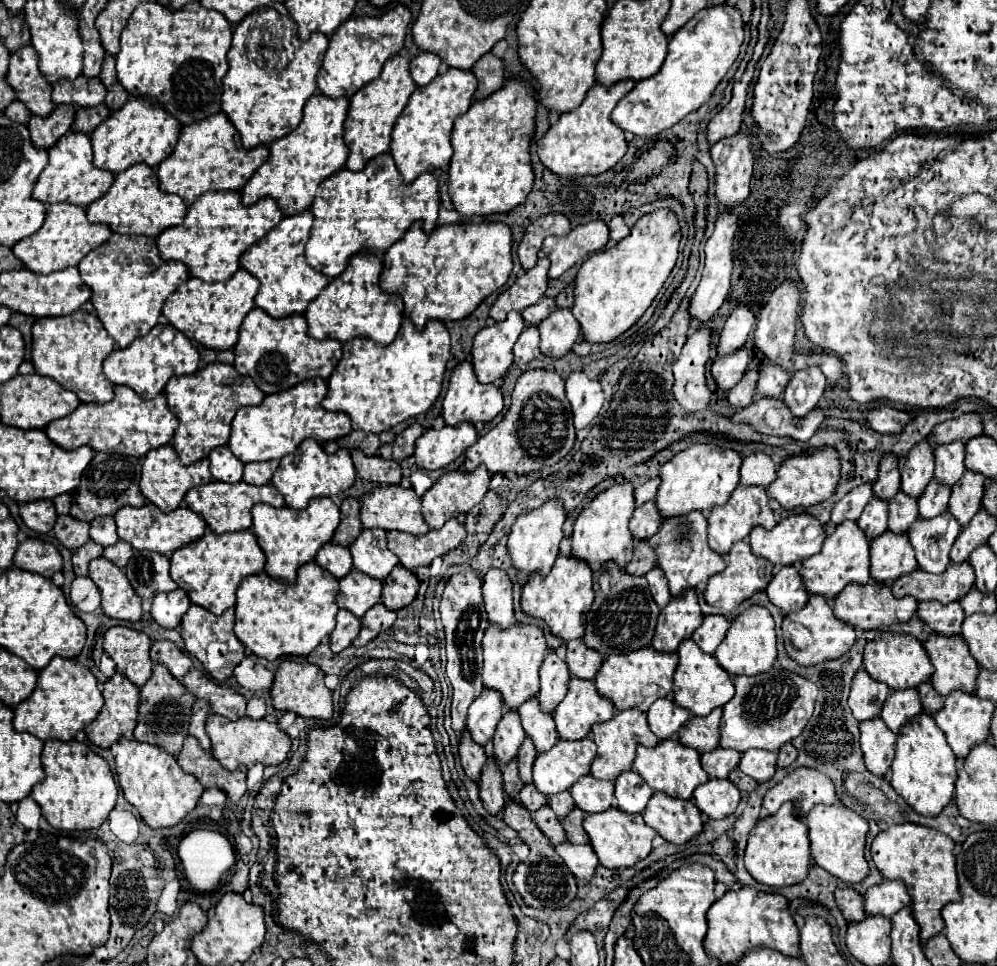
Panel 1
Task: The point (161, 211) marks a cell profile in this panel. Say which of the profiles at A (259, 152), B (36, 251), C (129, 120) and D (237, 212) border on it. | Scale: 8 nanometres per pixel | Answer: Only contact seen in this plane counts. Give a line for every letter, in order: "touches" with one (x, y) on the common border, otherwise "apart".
A: touches (169, 191)
B: touches (97, 222)
C: touches (133, 165)
D: touches (175, 225)

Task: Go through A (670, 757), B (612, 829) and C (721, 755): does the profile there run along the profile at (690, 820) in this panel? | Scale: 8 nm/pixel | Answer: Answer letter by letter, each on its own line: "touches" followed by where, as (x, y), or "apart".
A: touches (672, 795)
B: touches (648, 825)
C: apart

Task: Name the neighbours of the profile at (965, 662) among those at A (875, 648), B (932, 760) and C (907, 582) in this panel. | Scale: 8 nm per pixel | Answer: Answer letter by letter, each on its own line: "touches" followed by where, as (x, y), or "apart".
A: touches (929, 660)
B: apart
C: apart

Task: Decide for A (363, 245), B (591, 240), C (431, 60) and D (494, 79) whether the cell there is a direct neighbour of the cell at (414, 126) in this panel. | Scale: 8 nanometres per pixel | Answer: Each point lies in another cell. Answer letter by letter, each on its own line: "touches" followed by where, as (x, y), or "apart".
A: touches (400, 172)
B: apart
C: touches (432, 78)
D: touches (476, 81)

